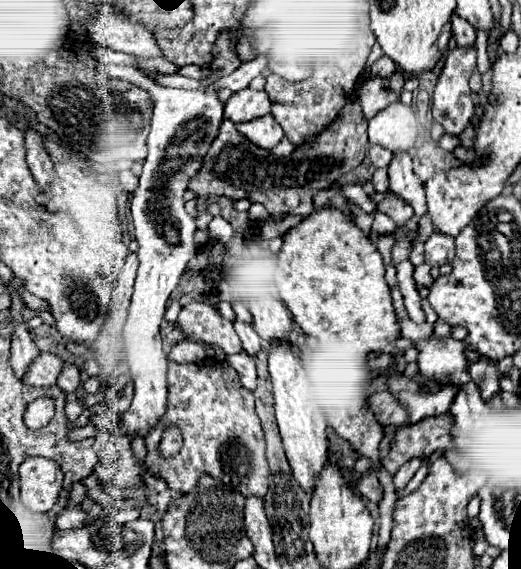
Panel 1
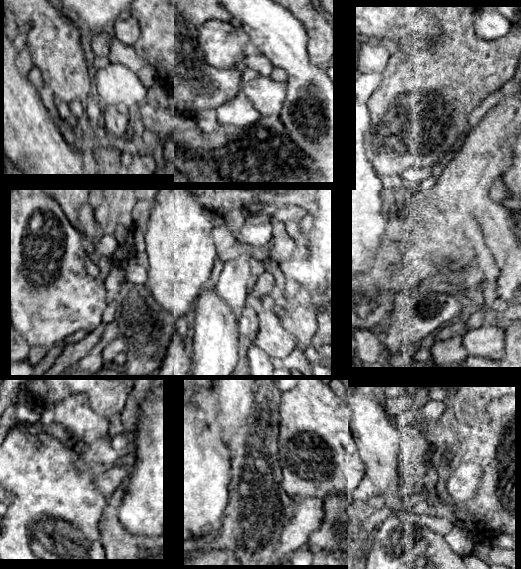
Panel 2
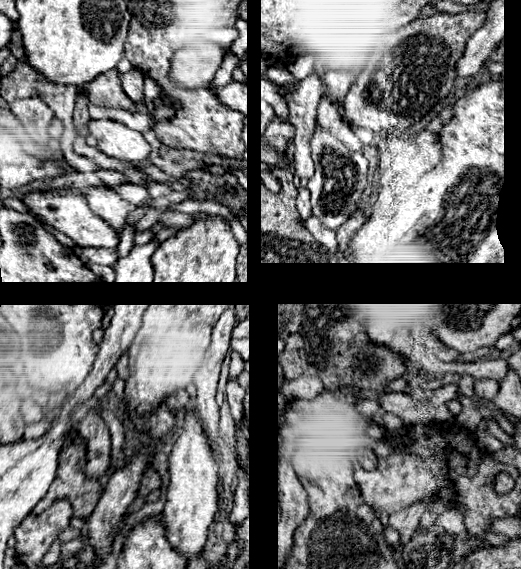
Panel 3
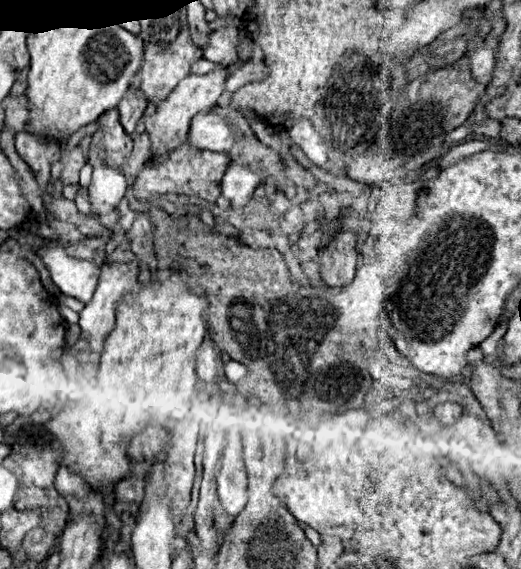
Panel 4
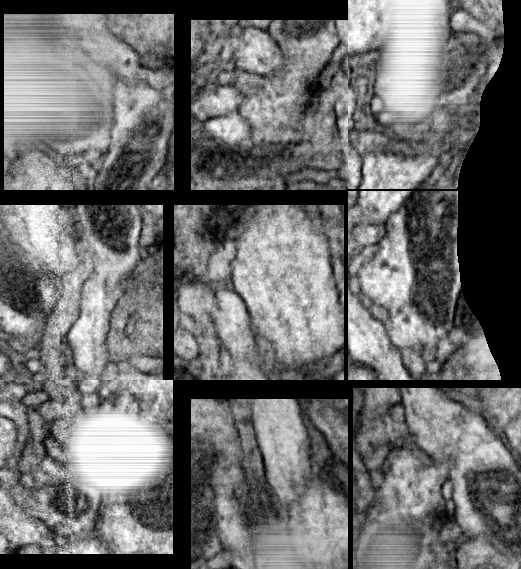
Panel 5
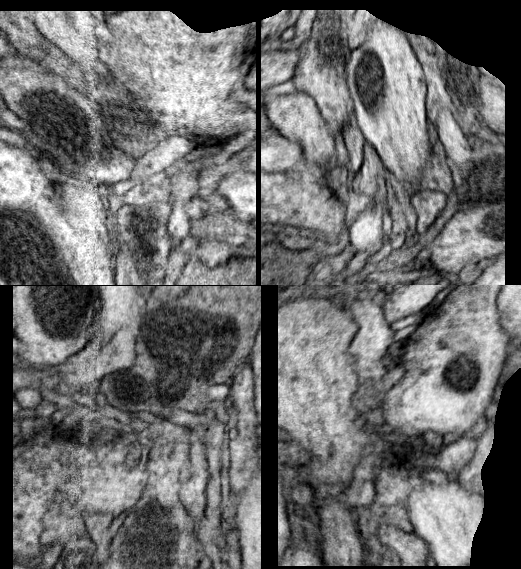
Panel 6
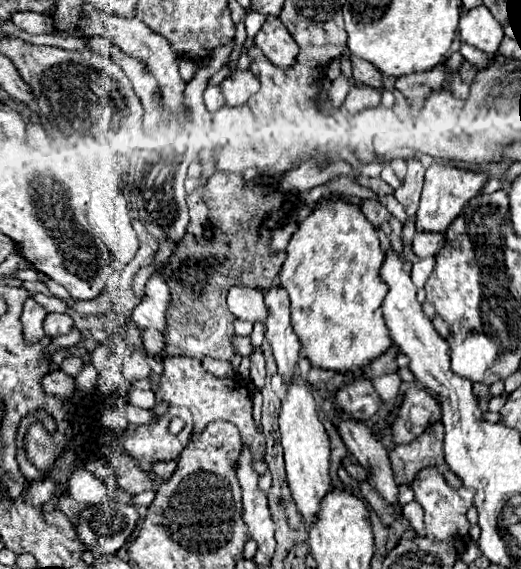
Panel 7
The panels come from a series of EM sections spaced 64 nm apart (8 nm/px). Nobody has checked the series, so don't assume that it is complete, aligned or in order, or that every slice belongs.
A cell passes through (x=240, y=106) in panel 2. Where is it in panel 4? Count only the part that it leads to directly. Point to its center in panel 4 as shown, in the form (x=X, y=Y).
(x=238, y=185)

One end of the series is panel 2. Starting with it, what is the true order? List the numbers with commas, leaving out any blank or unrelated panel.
2, 1, 5, 7, 3, 6, 4

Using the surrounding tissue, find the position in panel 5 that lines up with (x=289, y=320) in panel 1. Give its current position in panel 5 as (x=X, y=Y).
(x=244, y=312)

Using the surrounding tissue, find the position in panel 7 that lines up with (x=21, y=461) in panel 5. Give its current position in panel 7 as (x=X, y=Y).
(x=57, y=474)

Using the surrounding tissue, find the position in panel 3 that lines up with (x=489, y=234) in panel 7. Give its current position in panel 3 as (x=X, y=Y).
(x=21, y=244)

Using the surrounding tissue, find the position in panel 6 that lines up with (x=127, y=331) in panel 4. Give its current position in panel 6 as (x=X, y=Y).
(x=333, y=356)

